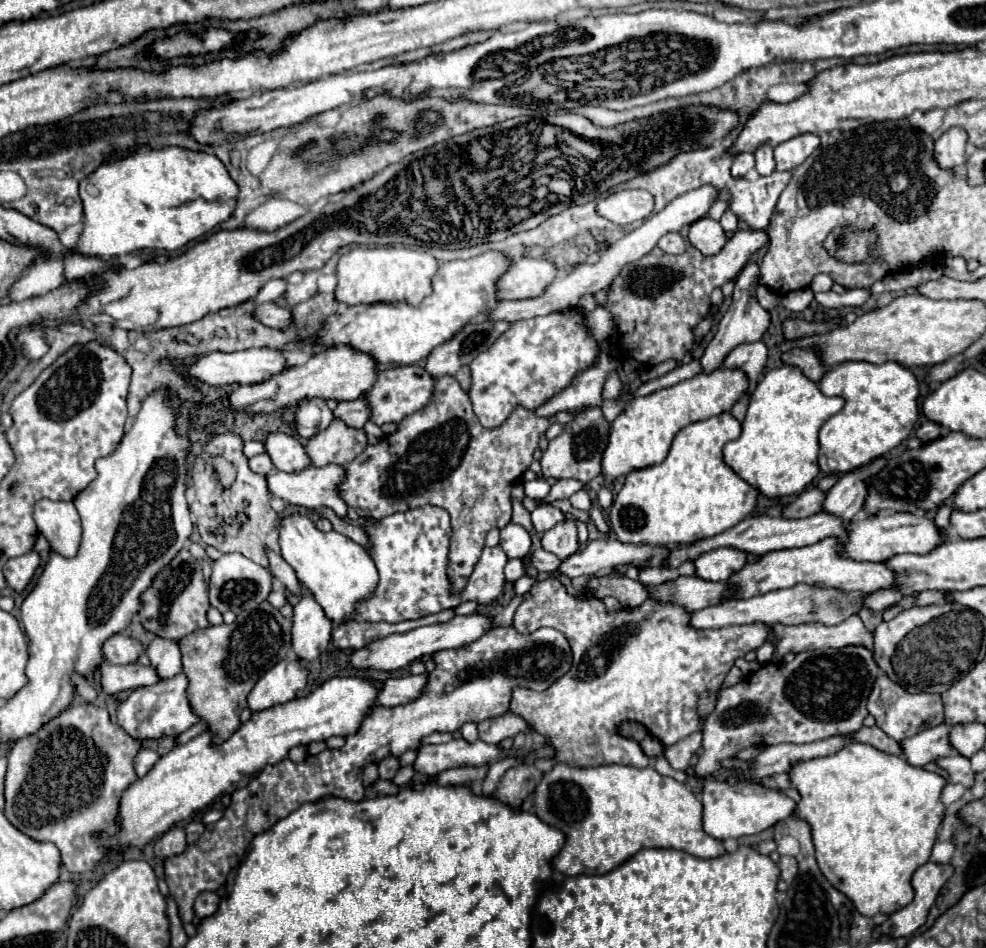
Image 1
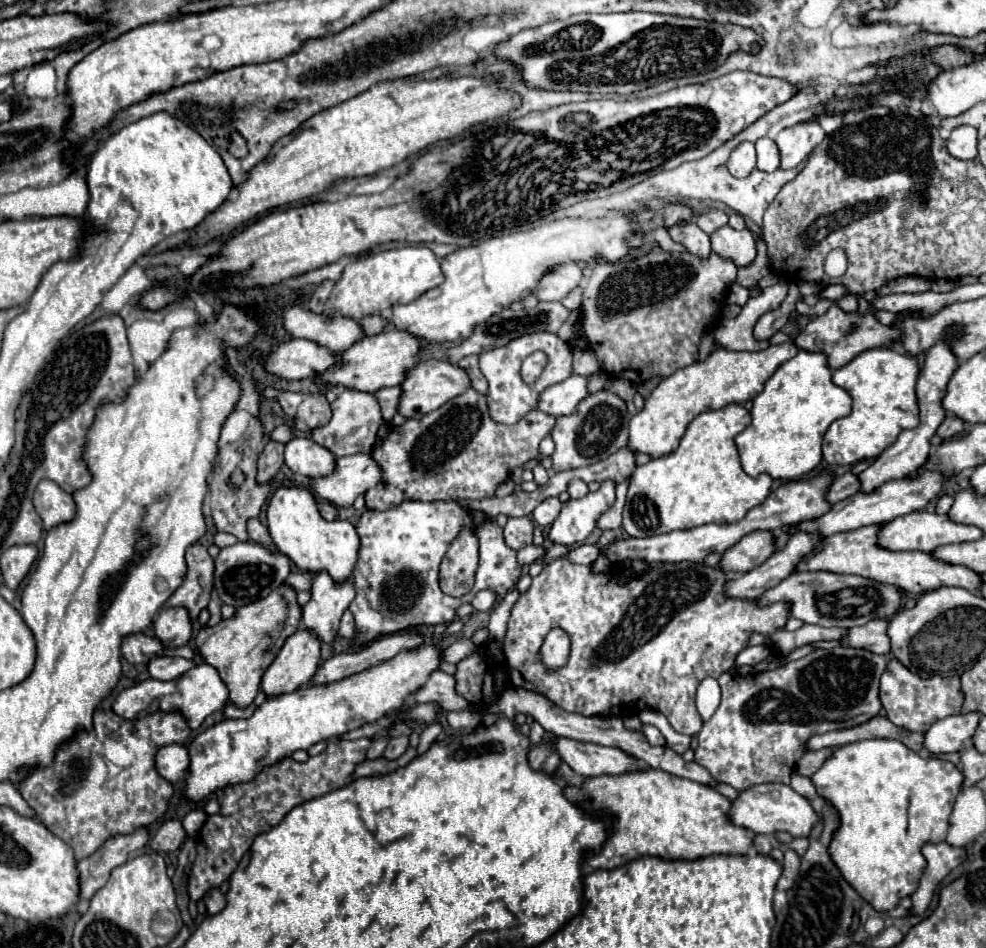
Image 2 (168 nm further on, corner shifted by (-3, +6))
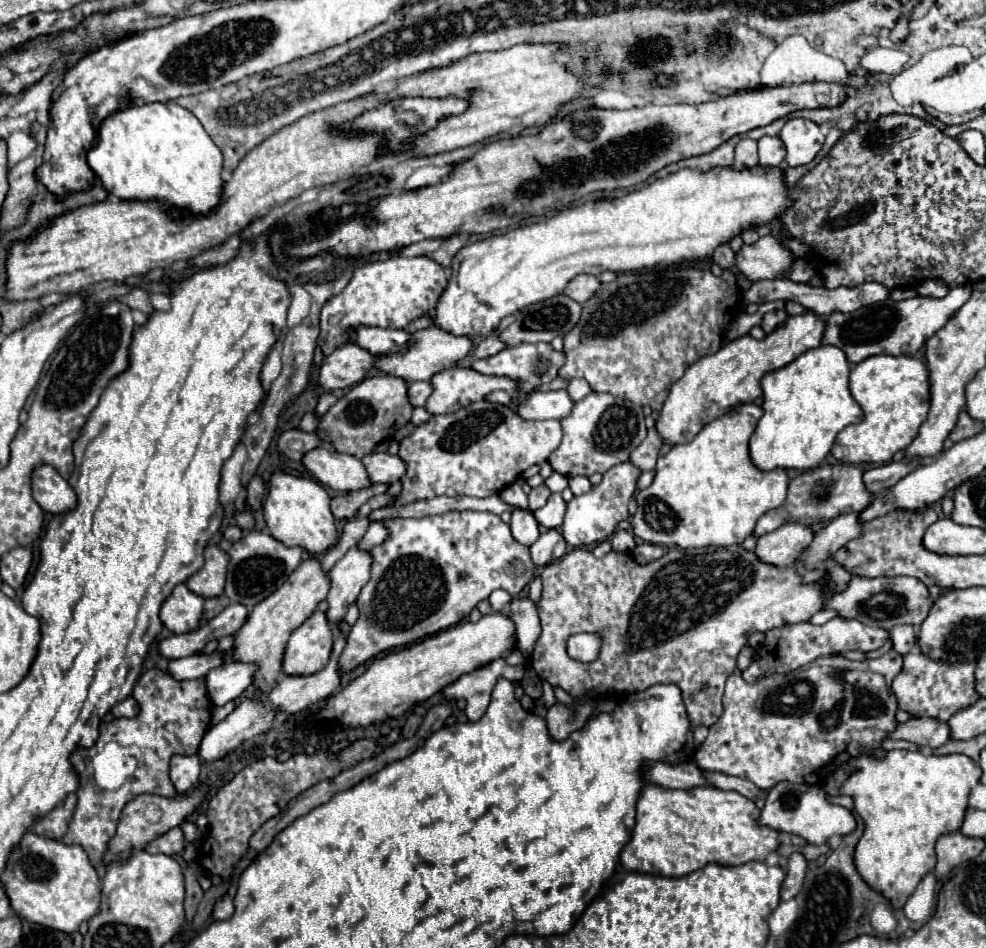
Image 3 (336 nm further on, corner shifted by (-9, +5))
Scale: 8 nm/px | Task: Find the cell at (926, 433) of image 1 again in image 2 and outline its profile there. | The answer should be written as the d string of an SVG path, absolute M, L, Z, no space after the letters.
M947 412L945 420L943 420L943 422L941 422L941 426L937 428L937 436L939 436L939 438L943 438L943 440L947 440L947 438L957 436L963 428L965 428L965 422L963 422L963 420L959 420L955 414Z

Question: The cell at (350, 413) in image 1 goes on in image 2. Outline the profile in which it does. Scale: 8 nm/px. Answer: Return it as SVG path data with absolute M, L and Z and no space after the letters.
M399 386L395 388L381 388L375 392L375 398L381 406L381 414L383 414L383 420L389 422L393 418L393 414L397 412L397 400L399 400Z

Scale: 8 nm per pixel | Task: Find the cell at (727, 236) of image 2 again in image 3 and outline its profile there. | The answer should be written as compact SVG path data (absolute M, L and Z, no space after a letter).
M771 235L761 237L755 245L743 245L735 257L735 267L749 279L777 279L783 277L793 267L793 253L783 247Z

